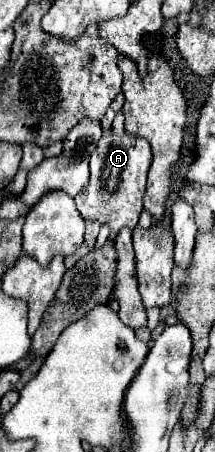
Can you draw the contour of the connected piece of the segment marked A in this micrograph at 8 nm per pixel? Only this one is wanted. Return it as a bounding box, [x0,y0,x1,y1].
[76,131,152,231]

